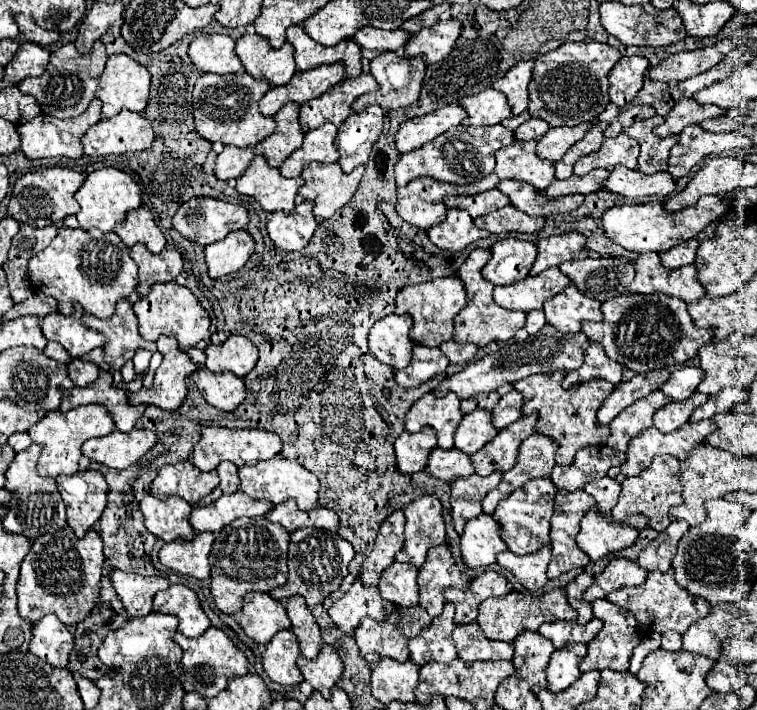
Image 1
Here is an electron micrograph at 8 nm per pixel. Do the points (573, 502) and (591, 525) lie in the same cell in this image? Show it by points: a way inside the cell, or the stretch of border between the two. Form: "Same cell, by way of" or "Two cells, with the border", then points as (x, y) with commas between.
Two cells, with the border (591, 561), (589, 556), (586, 556), (579, 549), (576, 538), (585, 513), (596, 504)

